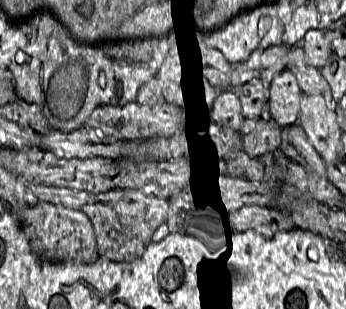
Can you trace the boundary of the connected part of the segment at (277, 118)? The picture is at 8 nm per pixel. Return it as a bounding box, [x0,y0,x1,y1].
[262,71,305,127]

